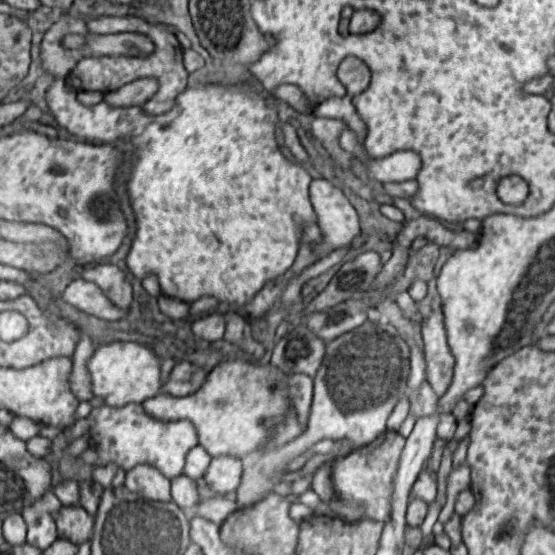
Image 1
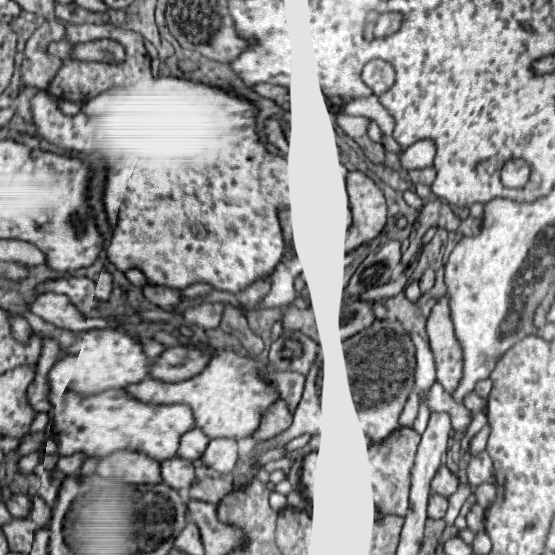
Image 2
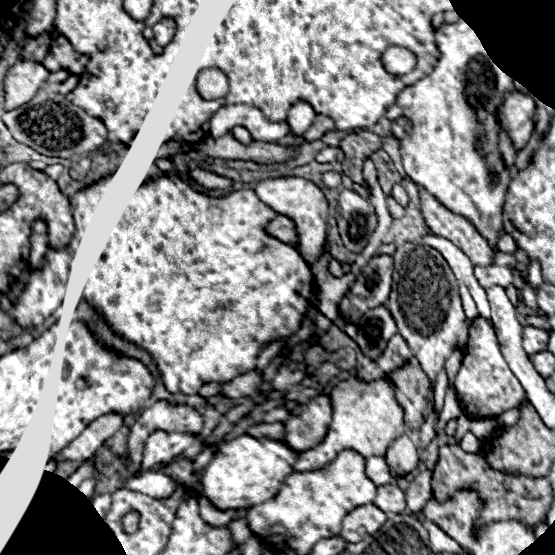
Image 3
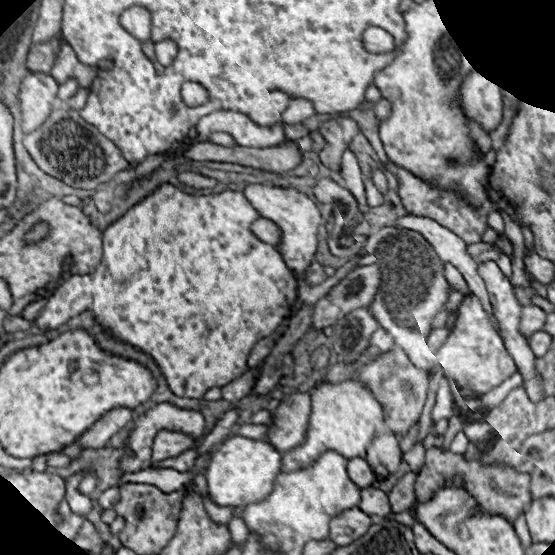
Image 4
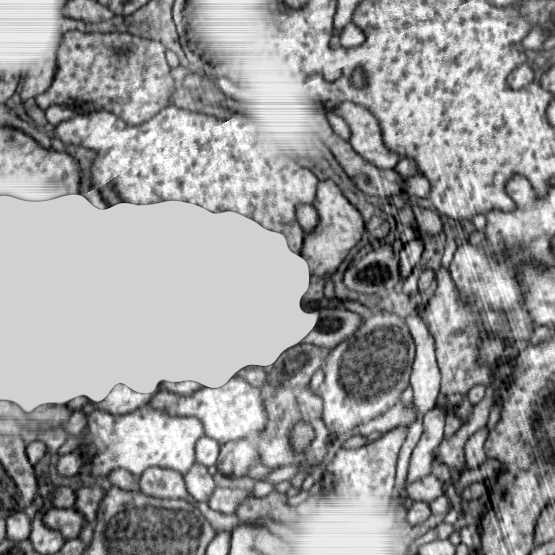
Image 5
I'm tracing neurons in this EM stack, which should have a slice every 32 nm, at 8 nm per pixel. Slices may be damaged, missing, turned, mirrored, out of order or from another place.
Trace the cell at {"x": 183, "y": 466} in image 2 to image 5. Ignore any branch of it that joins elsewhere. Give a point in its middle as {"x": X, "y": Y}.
{"x": 200, "y": 483}

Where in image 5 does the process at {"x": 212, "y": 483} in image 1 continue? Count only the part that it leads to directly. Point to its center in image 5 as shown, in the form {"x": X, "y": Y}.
{"x": 237, "y": 458}

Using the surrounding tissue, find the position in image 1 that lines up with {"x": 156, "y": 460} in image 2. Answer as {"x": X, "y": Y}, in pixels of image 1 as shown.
{"x": 166, "y": 477}

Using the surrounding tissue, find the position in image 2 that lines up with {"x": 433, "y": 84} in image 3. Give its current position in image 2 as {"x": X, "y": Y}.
{"x": 521, "y": 214}

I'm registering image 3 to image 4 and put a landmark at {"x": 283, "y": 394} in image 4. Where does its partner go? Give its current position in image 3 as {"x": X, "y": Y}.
{"x": 303, "y": 395}

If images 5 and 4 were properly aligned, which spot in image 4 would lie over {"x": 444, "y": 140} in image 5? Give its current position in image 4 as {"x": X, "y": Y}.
{"x": 285, "y": 55}

